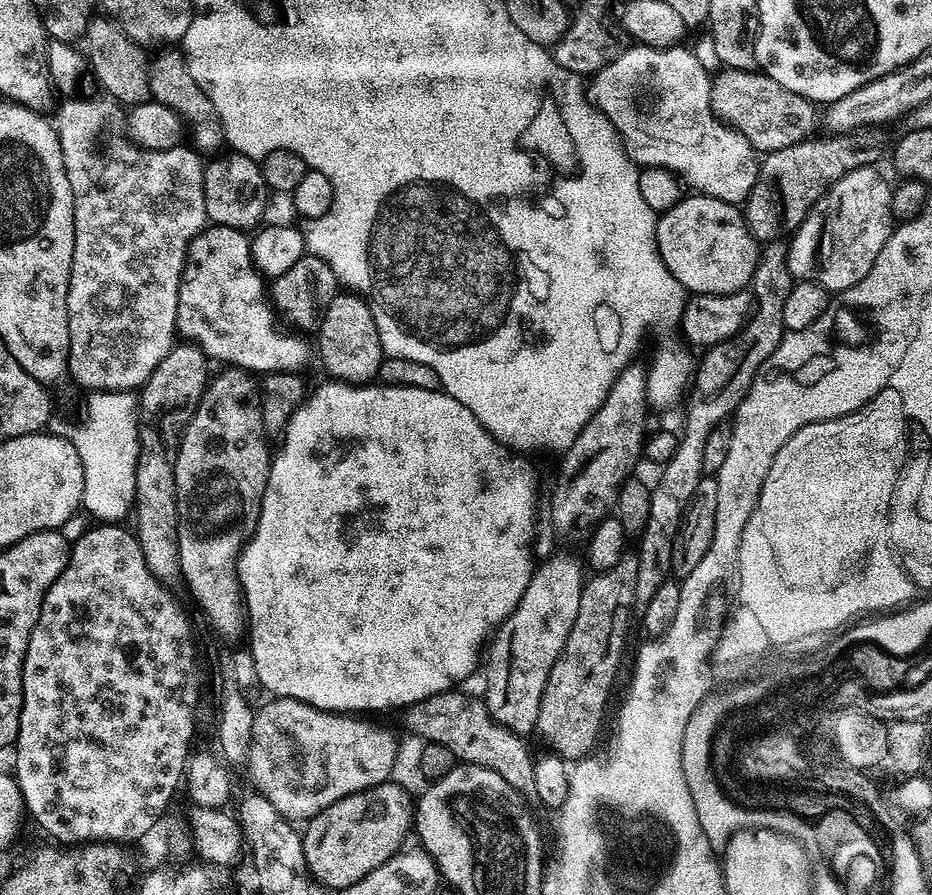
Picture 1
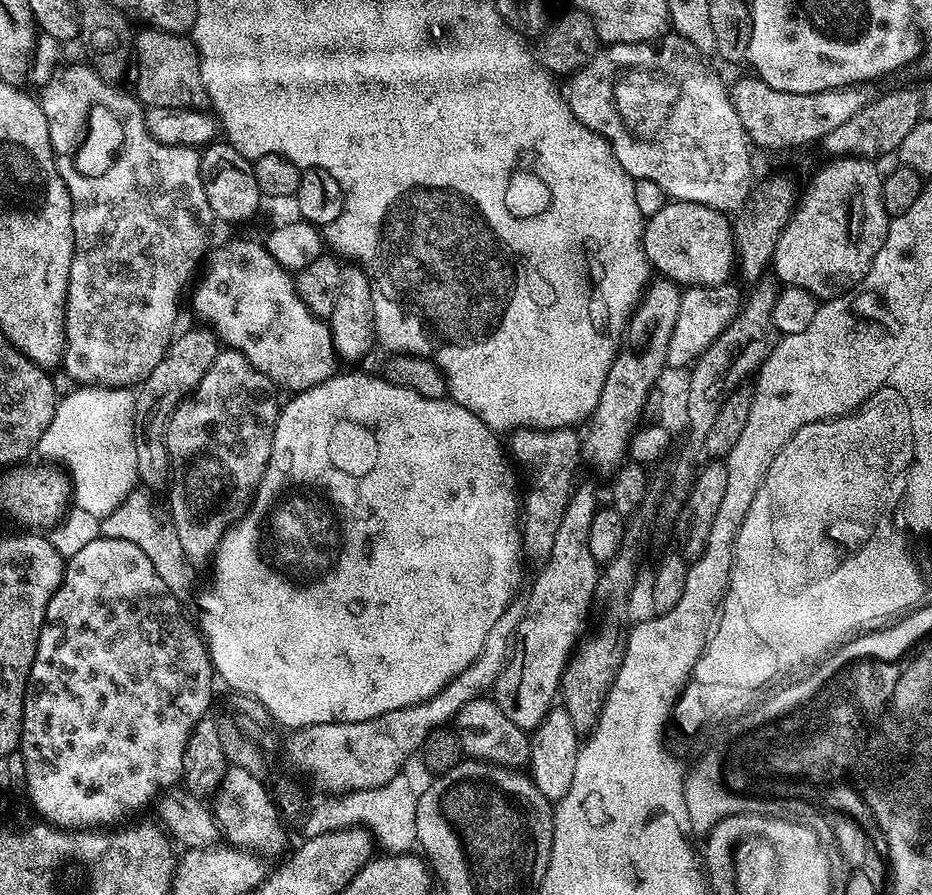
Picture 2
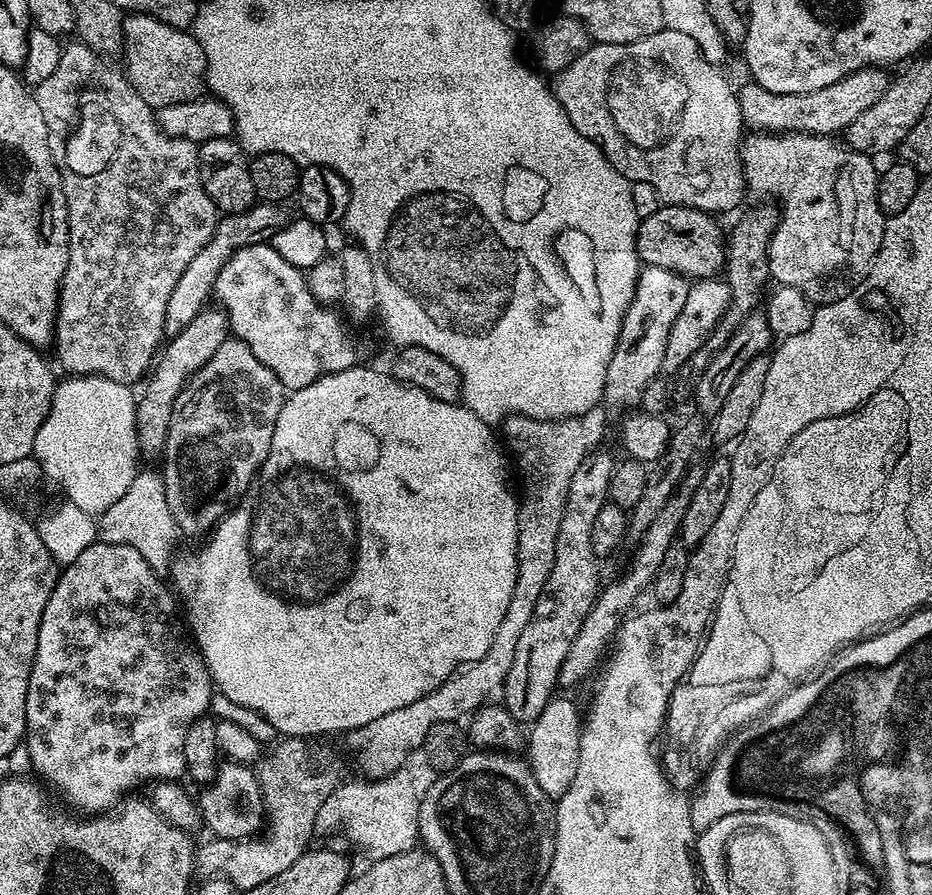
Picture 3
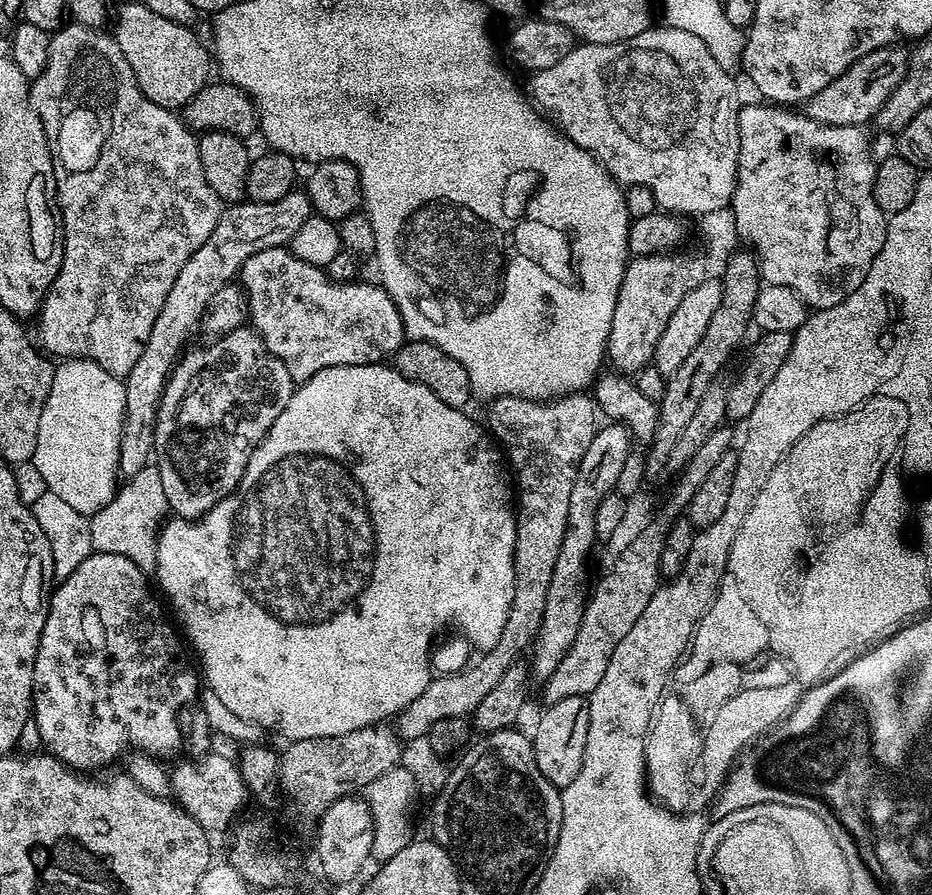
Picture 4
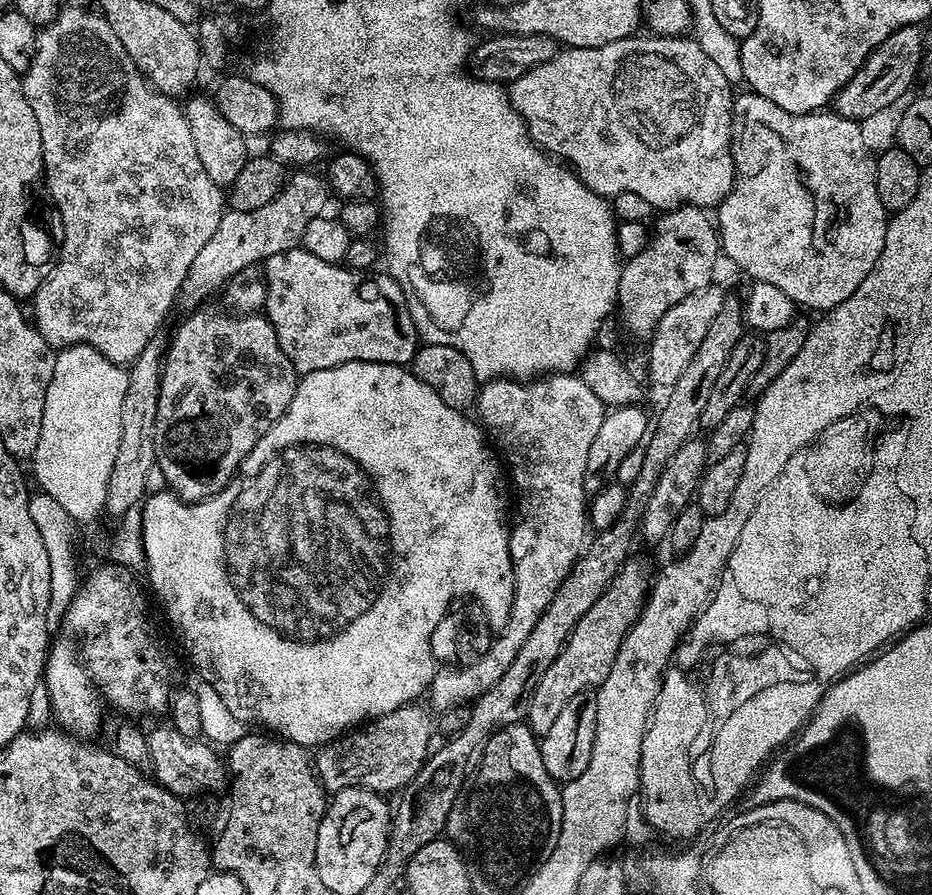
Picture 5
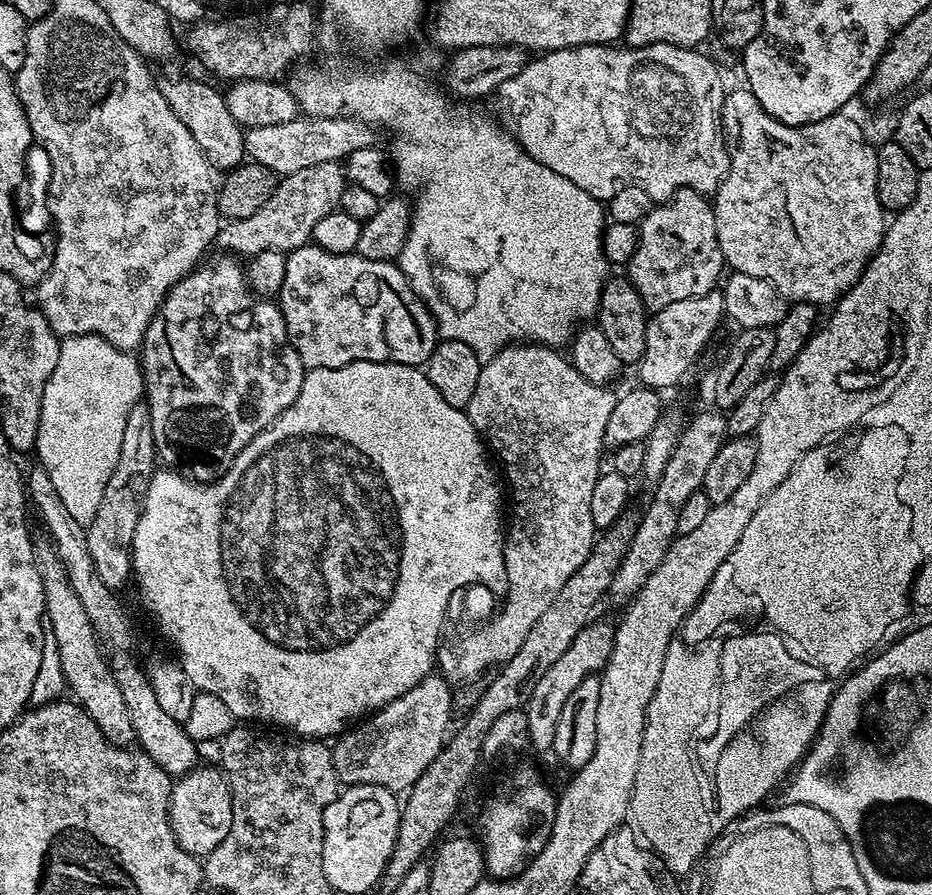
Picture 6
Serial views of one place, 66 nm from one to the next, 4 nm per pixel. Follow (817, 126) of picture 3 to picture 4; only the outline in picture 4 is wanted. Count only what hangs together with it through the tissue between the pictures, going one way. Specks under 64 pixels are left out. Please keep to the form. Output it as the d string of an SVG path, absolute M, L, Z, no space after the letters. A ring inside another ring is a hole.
M889 46L858 58L858 62L854 62L854 66L850 66L847 72L834 78L830 86L818 90L818 94L806 101L806 115L814 122L822 122L826 126L860 128L867 120L868 123L875 121L878 110L882 110L886 98L890 98L890 94L898 90L898 82L906 78L909 55L907 47Z

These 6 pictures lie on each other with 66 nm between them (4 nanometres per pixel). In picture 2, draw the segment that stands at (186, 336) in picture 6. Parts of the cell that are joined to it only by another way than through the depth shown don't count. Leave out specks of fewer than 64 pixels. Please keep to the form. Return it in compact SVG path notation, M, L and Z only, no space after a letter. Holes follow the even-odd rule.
M222 350L192 395L174 410L166 430L170 461L170 483L166 495L168 508L172 511L170 523L190 561L198 562L207 556L209 559L219 548L221 538L252 505L256 487L270 462L276 419L280 417L281 405L276 404L276 395L278 389L272 379L255 368L241 352Z

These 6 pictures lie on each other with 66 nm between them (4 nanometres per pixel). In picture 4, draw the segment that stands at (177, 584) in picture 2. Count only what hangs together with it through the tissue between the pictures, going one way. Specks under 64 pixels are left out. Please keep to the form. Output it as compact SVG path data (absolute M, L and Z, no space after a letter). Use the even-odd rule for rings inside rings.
M154 464L143 467L117 489L112 500L102 510L93 513L89 519L93 551L122 554L123 557L130 558L144 573L155 573L157 538L162 527L162 516L165 513L167 515L168 509L161 471Z

